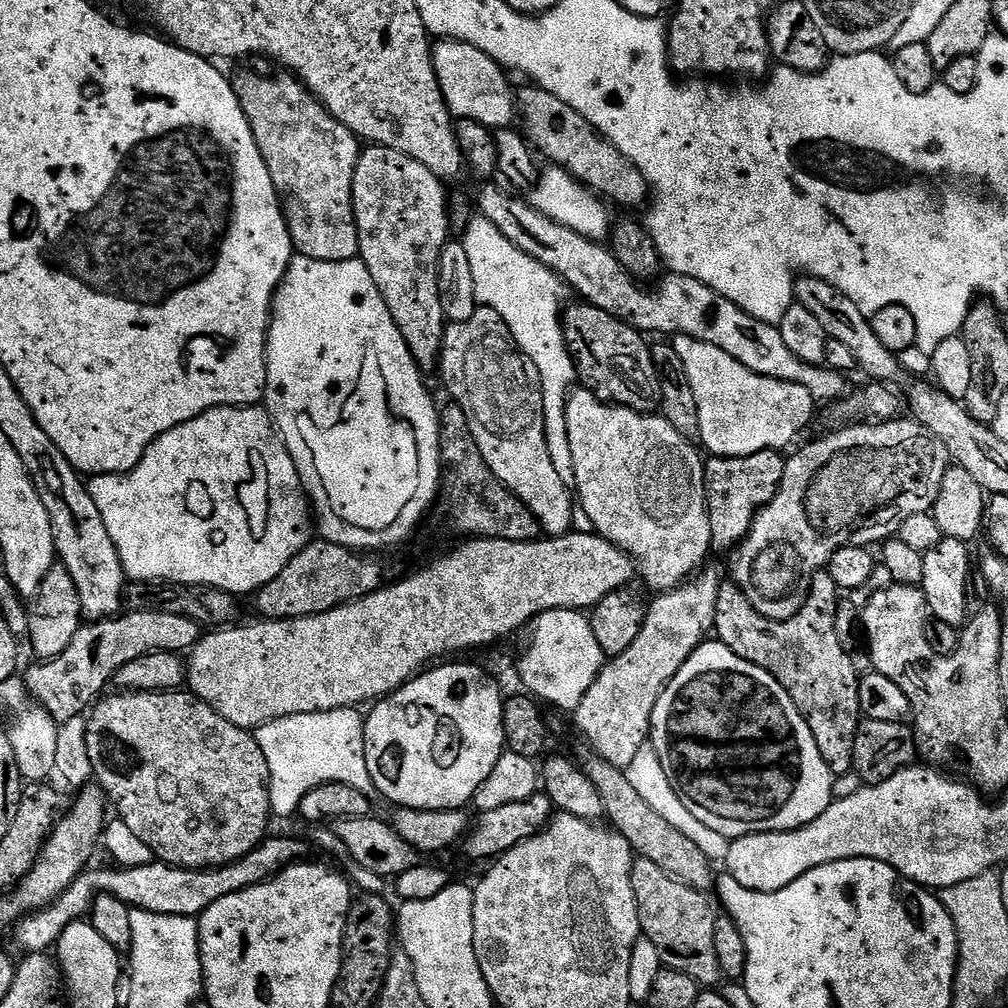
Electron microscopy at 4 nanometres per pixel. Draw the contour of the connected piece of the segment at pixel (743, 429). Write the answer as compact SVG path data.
M677 336L671 341L671 351L676 351L675 359L683 370L684 377L690 382L690 390L694 390L694 402L700 427L699 443L704 443L703 451L709 457L746 458L759 452L775 452L784 450L787 444L796 440L796 435L812 420L814 401L808 390L800 384L787 384L785 380L774 380L769 376L759 376L739 364L734 358L722 350L709 344L691 340L689 336Z

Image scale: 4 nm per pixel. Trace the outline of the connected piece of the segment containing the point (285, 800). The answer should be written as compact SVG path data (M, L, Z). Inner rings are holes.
M339 708L334 712L311 712L298 716L287 716L255 729L254 735L262 754L266 754L268 767L268 793L272 803L272 816L297 815L302 798L323 784L341 784L358 790L363 796L371 797L374 789L370 770L366 766L366 742L364 741L363 715L351 708Z

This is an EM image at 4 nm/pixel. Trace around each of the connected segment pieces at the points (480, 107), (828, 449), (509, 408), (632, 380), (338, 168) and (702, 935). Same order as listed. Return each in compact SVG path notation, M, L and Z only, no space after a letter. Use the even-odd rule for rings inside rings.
M441 39L433 47L432 61L436 67L438 86L442 92L442 98L449 112L457 121L473 120L486 129L499 130L512 124L511 120L518 116L518 108L514 103L514 88L508 85L505 69L501 68L495 60L492 60L482 50L478 50L469 44L463 44L460 40Z
M915 420L898 421L864 426L868 428L844 428L787 457L776 497L756 515L747 538L730 556L731 579L744 593L756 615L773 624L783 624L794 618L794 614L802 610L810 587L807 579L792 580L795 576L807 577L827 569L832 555L843 548L868 548L893 539L906 518L933 511L943 476L950 467L948 451Z
M481 307L470 319L462 324L449 323L444 329L444 348L440 352L438 361L438 372L444 375L444 384L448 387L451 403L456 404L462 410L462 414L466 414L466 422L468 423L468 432L474 438L474 442L478 446L478 454L486 462L486 466L492 472L492 478L495 483L503 484L509 493L515 499L519 500L527 510L529 517L533 521L540 523L540 528L545 537L555 538L557 536L566 536L573 531L572 524L572 504L574 508L574 496L570 491L569 485L562 482L562 478L558 478L558 470L554 470L554 462L550 458L550 450L546 446L546 430L544 429L544 407L542 406L542 386L540 385L540 375L533 364L528 363L523 352L517 348L512 340L510 330L502 322L502 318L498 318L498 314L494 314L489 308Z
M576 303L580 304L563 313L562 323L564 343L572 355L577 381L605 404L645 414L655 413L658 408L658 369L653 349L648 349L644 341L647 339L631 324L607 316L593 304Z
M280 74L277 80L263 80L260 76L244 76L235 85L236 96L258 142L258 150L270 170L274 190L280 196L280 207L284 209L284 221L288 223L293 249L299 255L322 262L342 262L359 257L360 243L352 205L354 170L362 144L358 137L339 124L312 94L291 74Z
M639 858L632 861L632 885L634 886L634 902L638 902L638 918L643 939L654 944L654 950L660 955L661 965L665 969L686 974L697 984L707 986L722 980L720 967L716 962L716 925L717 917L712 917L712 908L704 901L701 893L692 888L674 882L654 862Z

